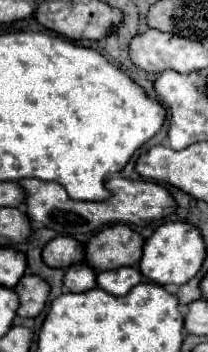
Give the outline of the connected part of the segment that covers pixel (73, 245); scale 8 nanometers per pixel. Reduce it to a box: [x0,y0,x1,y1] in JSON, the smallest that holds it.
[43,237,83,269]

